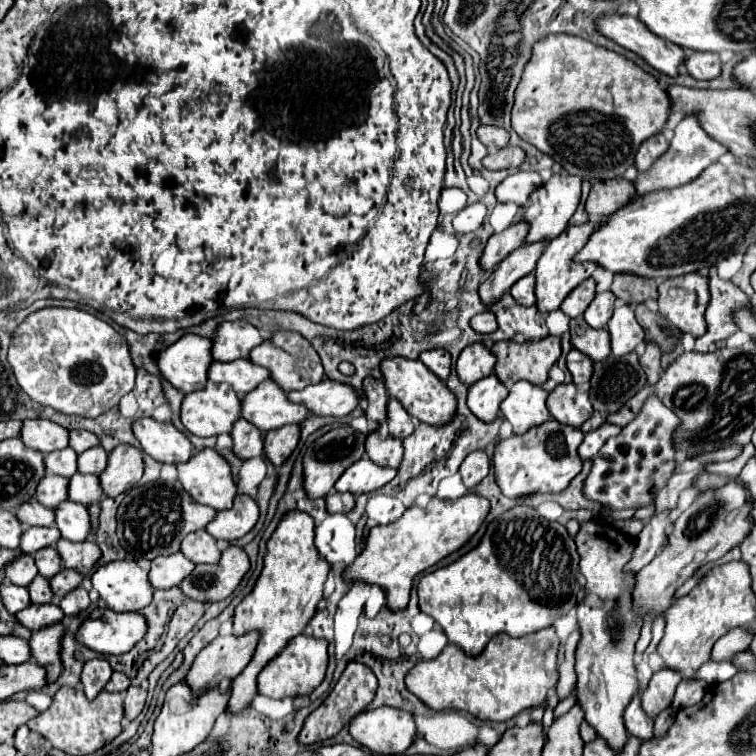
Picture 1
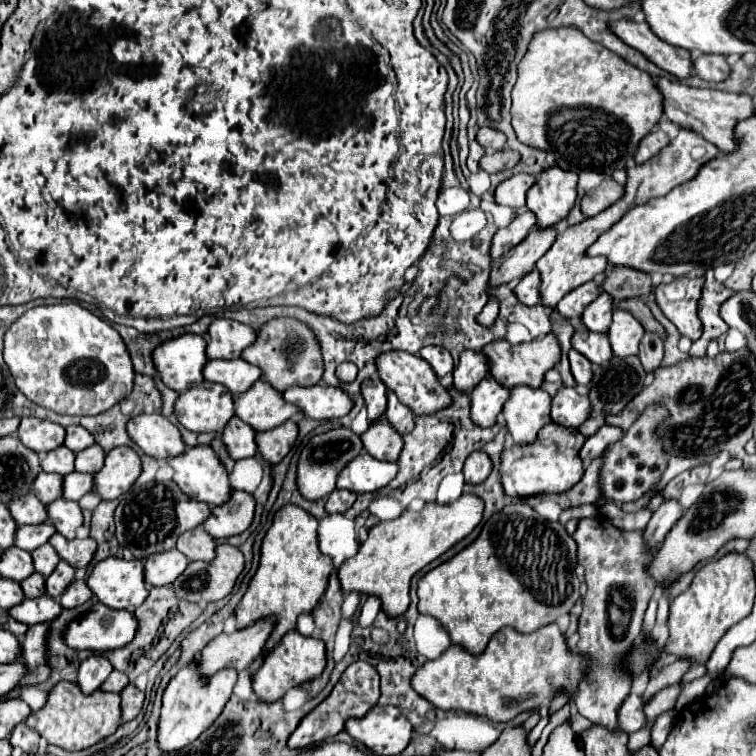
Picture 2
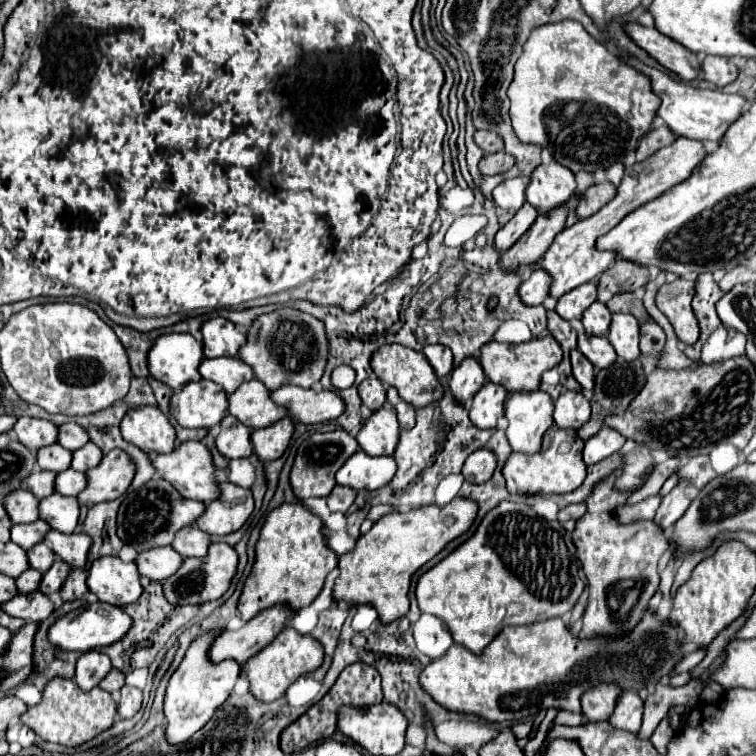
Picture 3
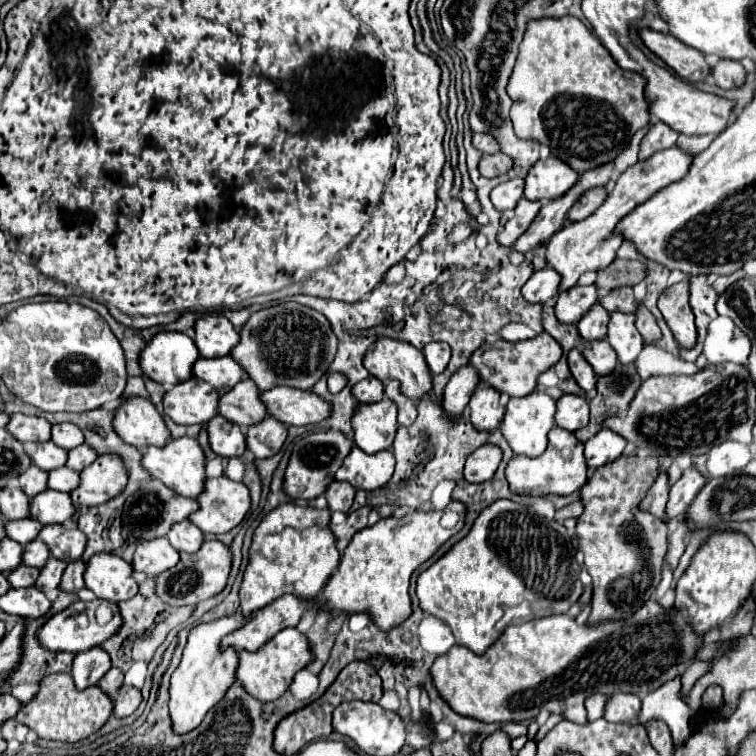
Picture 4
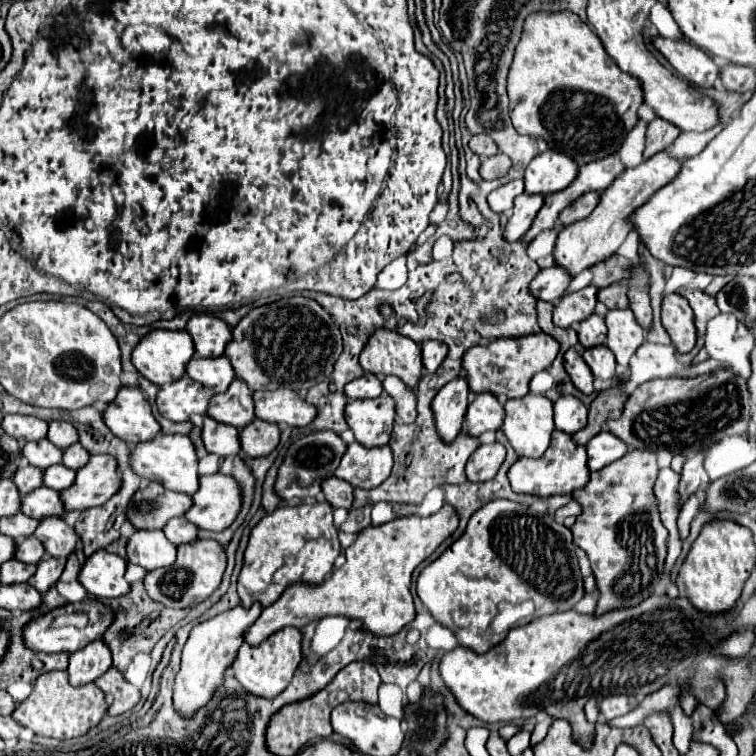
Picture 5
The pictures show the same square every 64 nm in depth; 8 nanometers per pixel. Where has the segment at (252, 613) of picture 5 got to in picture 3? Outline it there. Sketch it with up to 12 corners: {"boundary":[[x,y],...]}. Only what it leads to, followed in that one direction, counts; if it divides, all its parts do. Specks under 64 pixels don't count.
{"boundary":[[218,632],[200,634],[172,674],[164,736],[188,742],[226,702],[240,674],[212,664]]}

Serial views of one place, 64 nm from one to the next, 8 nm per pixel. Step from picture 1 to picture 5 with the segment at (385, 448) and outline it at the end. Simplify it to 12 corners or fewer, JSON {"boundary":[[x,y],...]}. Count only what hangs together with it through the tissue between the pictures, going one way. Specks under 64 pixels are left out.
{"boundary":[[350,400],[346,422],[358,444],[386,446],[394,400]]}

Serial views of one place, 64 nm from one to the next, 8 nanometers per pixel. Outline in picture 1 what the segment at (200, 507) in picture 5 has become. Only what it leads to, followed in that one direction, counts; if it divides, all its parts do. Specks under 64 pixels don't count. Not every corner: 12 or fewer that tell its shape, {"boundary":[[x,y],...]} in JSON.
{"boundary":[[248,494],[218,512],[206,530],[216,540],[238,540],[254,528],[260,510]]}

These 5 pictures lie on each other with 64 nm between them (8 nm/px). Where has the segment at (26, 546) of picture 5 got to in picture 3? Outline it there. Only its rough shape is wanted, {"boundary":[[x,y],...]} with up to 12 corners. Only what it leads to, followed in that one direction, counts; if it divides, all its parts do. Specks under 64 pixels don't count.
{"boundary":[[44,542],[28,552],[30,566],[44,572],[54,564],[54,554]]}

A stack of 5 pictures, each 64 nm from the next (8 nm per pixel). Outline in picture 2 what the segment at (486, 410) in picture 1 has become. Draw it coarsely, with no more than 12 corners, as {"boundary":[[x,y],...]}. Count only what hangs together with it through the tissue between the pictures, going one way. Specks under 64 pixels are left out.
{"boundary":[[488,376],[470,392],[472,420],[494,426],[508,390]]}

